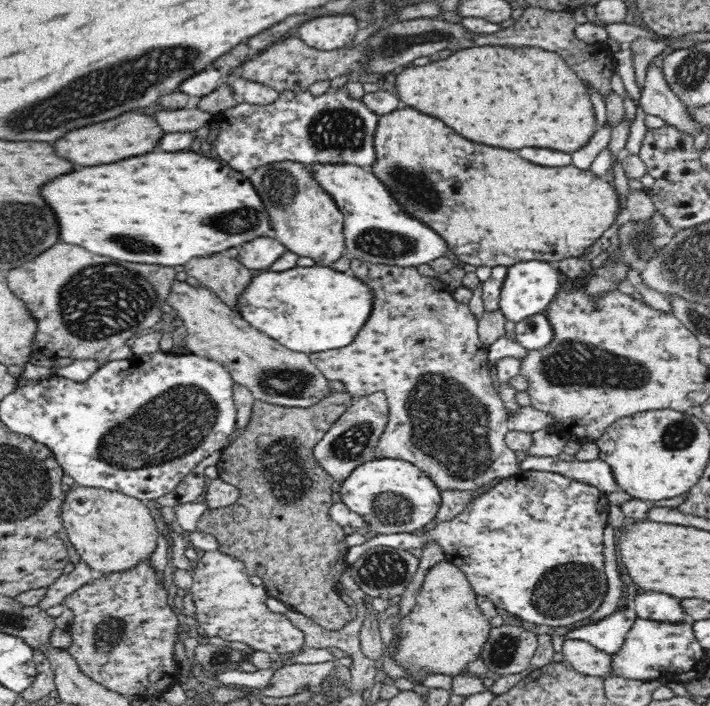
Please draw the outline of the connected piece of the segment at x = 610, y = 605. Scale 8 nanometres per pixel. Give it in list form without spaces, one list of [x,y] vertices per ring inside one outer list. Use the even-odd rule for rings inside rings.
[[[610,523],[604,527],[604,574],[606,575],[607,590],[600,606],[591,615],[590,621],[592,622],[614,612],[623,593],[623,582],[621,582],[616,569],[615,544],[613,540],[615,535],[614,530],[614,526]]]

